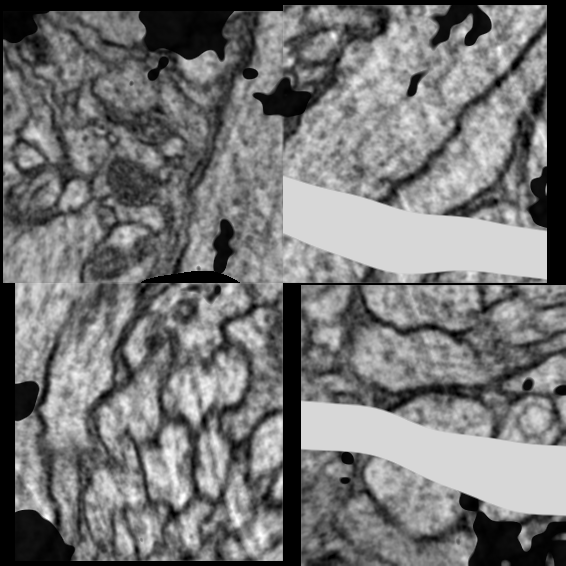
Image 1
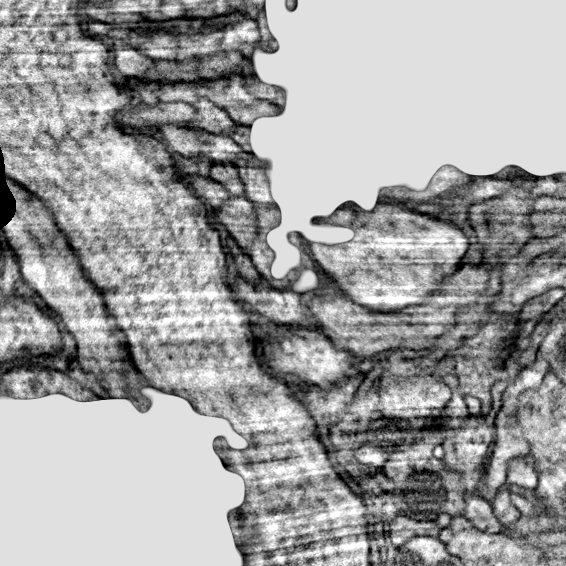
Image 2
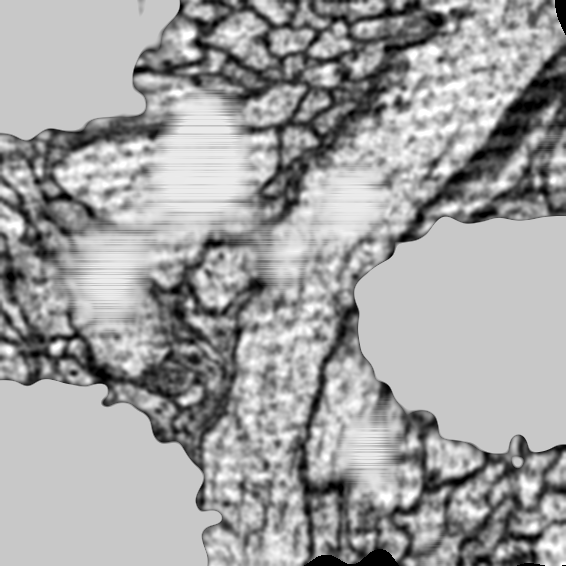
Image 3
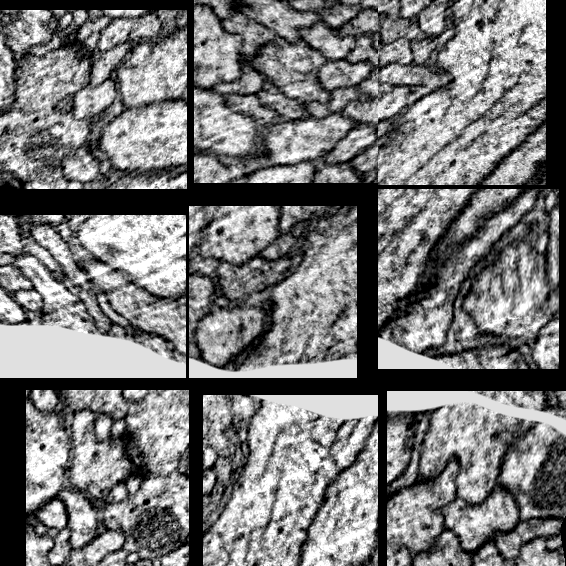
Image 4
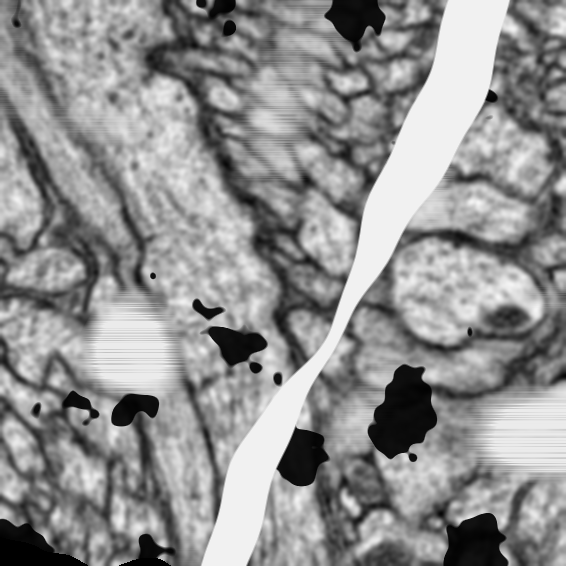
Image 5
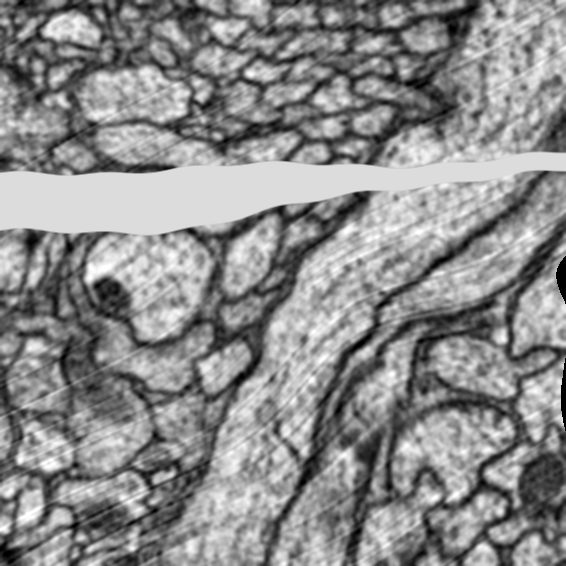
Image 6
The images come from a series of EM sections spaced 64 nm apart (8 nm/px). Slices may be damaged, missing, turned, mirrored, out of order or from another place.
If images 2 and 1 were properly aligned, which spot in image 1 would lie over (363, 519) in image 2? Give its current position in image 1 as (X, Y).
(191, 207)

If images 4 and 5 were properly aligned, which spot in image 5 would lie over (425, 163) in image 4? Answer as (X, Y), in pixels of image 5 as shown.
(161, 160)

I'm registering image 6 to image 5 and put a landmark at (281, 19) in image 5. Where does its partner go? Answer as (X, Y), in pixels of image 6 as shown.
(344, 26)

